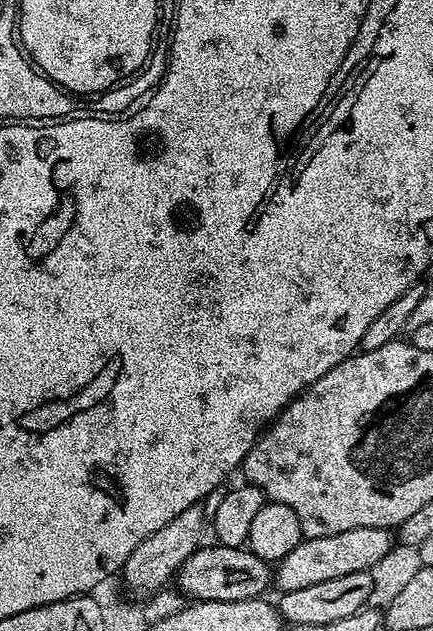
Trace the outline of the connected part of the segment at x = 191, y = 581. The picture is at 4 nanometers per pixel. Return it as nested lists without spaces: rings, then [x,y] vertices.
[[[213,543],[212,548],[201,546],[176,571],[174,584],[185,597],[193,601],[217,600],[234,602],[235,600],[254,600],[265,595],[268,584],[273,583],[274,572],[269,561],[258,558],[247,547],[231,548],[225,544]]]

